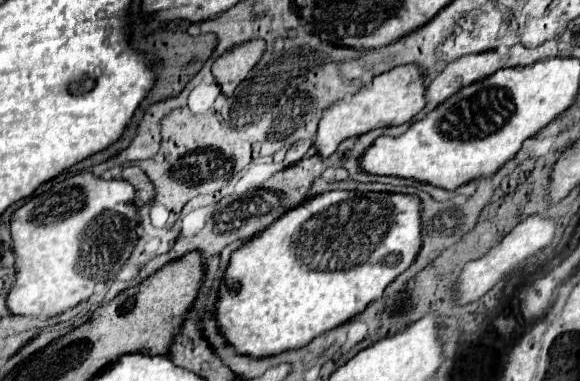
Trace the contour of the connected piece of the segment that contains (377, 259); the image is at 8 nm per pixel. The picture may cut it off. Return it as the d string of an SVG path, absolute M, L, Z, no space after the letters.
M332 190L318 194L310 200L304 202L304 206L296 206L296 210L288 210L288 214L282 214L272 226L266 226L256 238L250 238L244 246L232 252L230 264L224 272L224 284L222 290L218 290L218 302L216 302L216 322L218 330L224 336L224 340L234 348L236 354L252 356L252 358L264 358L264 356L274 356L286 350L302 348L316 336L348 322L352 316L360 314L372 300L382 298L384 288L398 276L402 274L416 258L420 250L420 200L416 196L408 194L384 194L384 192L346 192L346 190Z

